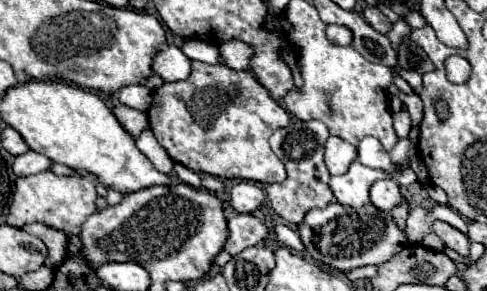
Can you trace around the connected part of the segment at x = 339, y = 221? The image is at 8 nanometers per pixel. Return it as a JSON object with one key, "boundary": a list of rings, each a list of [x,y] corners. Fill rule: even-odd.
{"boundary":[[[332,202],[326,208],[310,210],[298,224],[298,234],[306,248],[306,254],[312,260],[336,268],[340,272],[348,272],[366,264],[382,264],[408,244],[406,236],[394,224],[392,216],[372,204],[352,208]]]}

